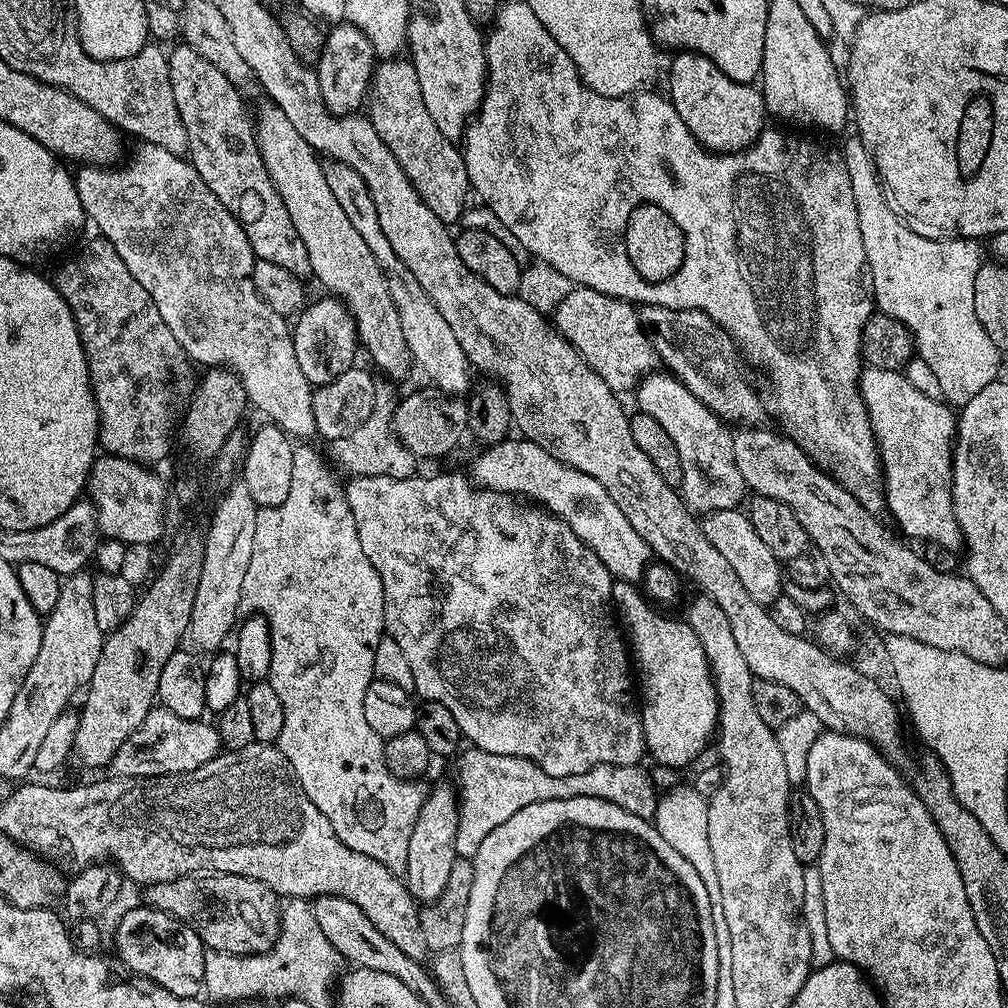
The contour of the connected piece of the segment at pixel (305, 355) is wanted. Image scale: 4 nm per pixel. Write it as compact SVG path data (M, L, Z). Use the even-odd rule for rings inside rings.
M326 296L326 299L311 304L309 303L299 313L295 321L297 324L292 328L292 341L302 374L306 375L308 383L313 387L320 387L353 367L356 348L358 352L358 337L356 321L342 300L334 296Z

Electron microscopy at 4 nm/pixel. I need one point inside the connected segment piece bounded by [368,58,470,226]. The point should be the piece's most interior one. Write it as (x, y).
(435, 166)

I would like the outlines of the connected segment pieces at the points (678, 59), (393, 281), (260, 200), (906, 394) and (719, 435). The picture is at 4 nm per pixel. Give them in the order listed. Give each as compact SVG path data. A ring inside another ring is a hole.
M681 51L672 60L672 73L668 84L672 87L670 99L678 110L678 118L686 122L690 134L709 152L743 152L752 144L766 127L764 93L752 84L734 82L710 58L697 52Z
M333 160L323 163L323 173L329 189L333 191L334 198L353 223L354 230L365 239L366 246L369 247L374 260L378 262L379 269L382 270L383 277L386 278L391 301L398 310L402 336L415 365L422 368L439 391L445 394L462 394L460 392L468 386L468 372L470 373L465 352L462 346L459 346L453 330L447 325L446 318L439 313L429 294L419 285L418 278L407 269L406 264L398 258L398 254L390 245L378 221L377 206L374 204L366 182L353 167Z
M177 43L173 52L167 53L168 69L170 70L170 86L174 90L174 102L178 102L178 114L182 118L182 126L186 126L188 135L187 155L202 174L202 182L210 186L210 190L230 210L230 214L242 226L246 238L252 247L255 259L274 262L274 266L282 266L282 270L290 270L290 274L301 278L312 276L310 254L306 254L306 245L302 238L298 238L298 230L294 230L294 222L290 222L290 214L286 214L286 206L262 162L260 147L256 145L256 129L250 112L244 109L241 89L237 88L233 80L226 78L218 66L206 62L198 50L189 44Z
M865 367L860 375L860 391L864 393L864 404L868 407L868 415L872 418L872 426L876 433L886 508L892 511L893 518L905 532L903 535L913 536L916 540L933 540L944 548L960 548L962 533L952 505L952 480L936 480L936 488L892 488L892 480L900 480L900 476L904 476L904 480L920 480L920 476L952 476L952 464L936 464L936 460L944 460L944 448L954 448L957 417L953 409L947 403L926 398L922 390L910 386L903 371ZM928 448L932 448L932 464L924 464L924 460L928 460Z
M671 375L652 376L641 379L634 395L639 411L650 414L674 438L678 454L682 458L682 495L685 504L693 513L711 514L735 509L746 493L742 470L734 458L733 433L727 432L725 421L706 407L684 384L683 380Z

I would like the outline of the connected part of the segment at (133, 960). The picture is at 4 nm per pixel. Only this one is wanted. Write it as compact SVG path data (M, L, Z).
M141 906L132 908L120 920L116 928L116 949L115 955L129 968L147 980L152 980L158 986L170 990L170 994L179 996L199 997L204 987L204 943L186 926L181 920L175 920L170 914L160 912L157 908Z

